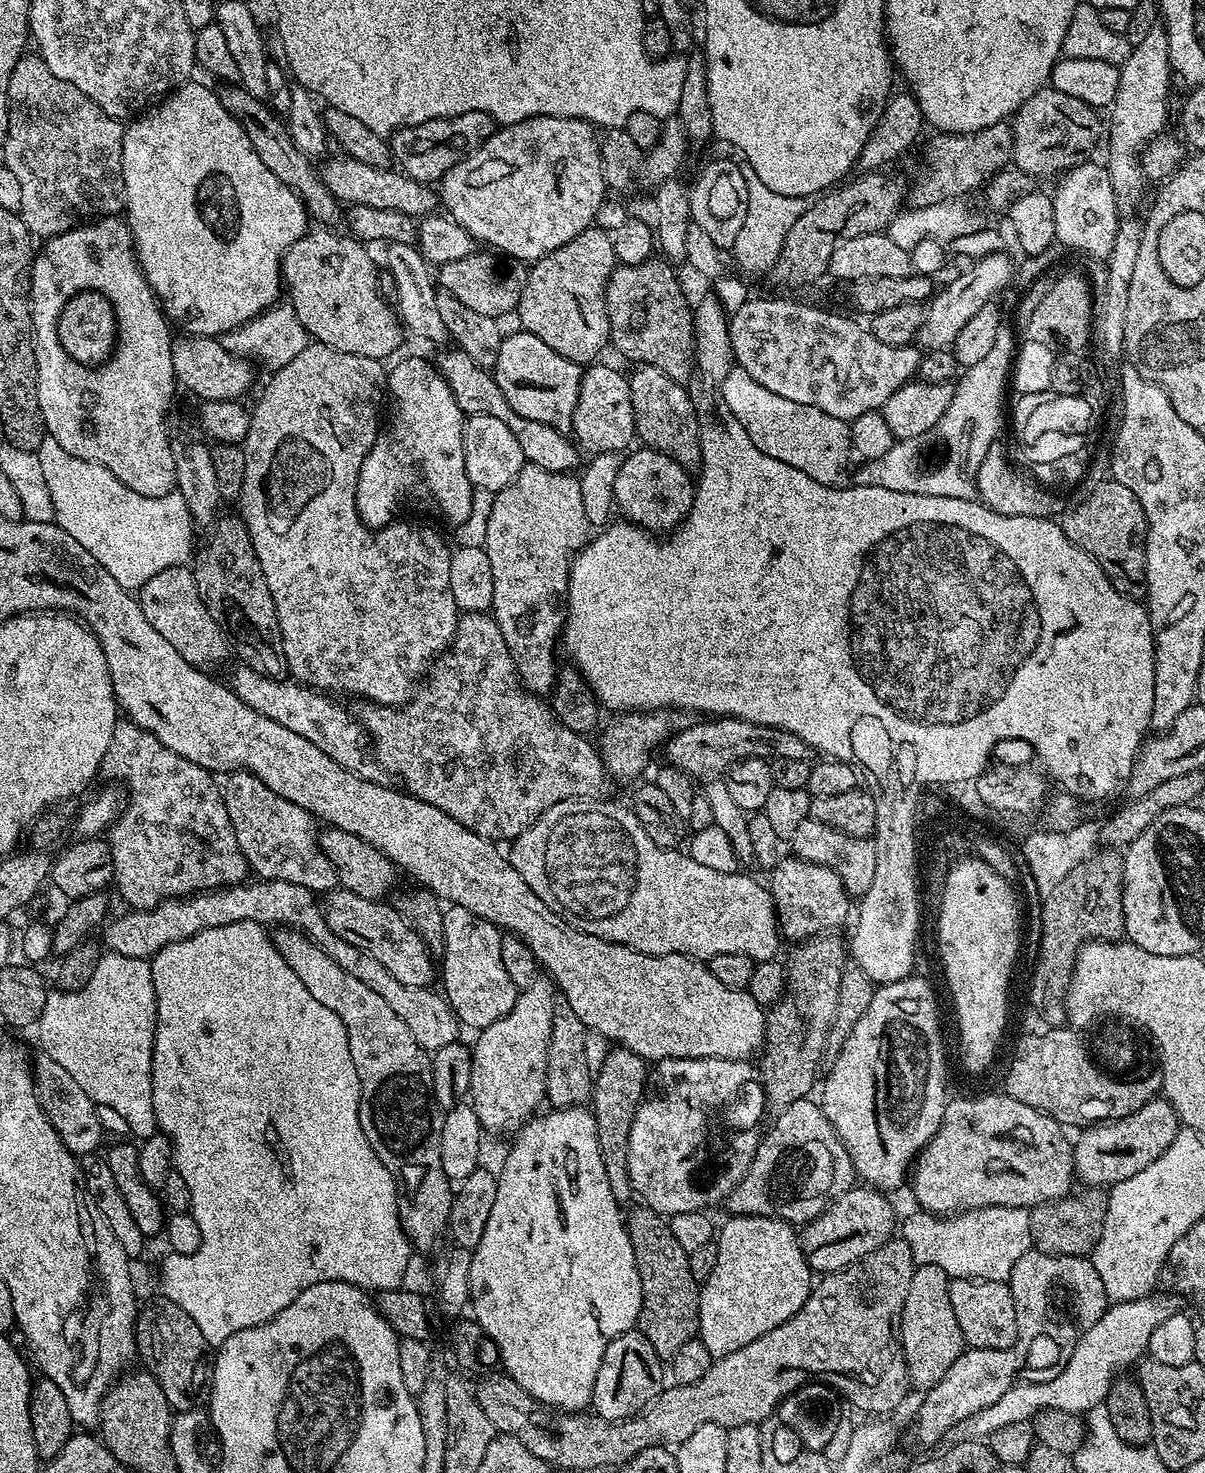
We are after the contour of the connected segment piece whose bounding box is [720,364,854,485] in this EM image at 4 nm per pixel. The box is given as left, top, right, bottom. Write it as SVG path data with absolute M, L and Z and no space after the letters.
M737 364L724 379L720 392L758 450L770 454L770 458L778 458L778 462L786 462L786 466L802 470L802 474L810 474L814 482L835 485L839 481L836 479L843 474L848 455L852 456L854 452L849 421L771 392Z

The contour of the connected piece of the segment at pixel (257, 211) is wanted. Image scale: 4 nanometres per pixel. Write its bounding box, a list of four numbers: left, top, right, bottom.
[122,82,310,337]

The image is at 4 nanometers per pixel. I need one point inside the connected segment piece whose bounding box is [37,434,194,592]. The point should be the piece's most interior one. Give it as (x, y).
(134, 537)

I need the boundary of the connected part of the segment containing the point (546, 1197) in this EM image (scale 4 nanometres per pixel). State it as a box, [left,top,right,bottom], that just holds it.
[470,1106,642,1412]

